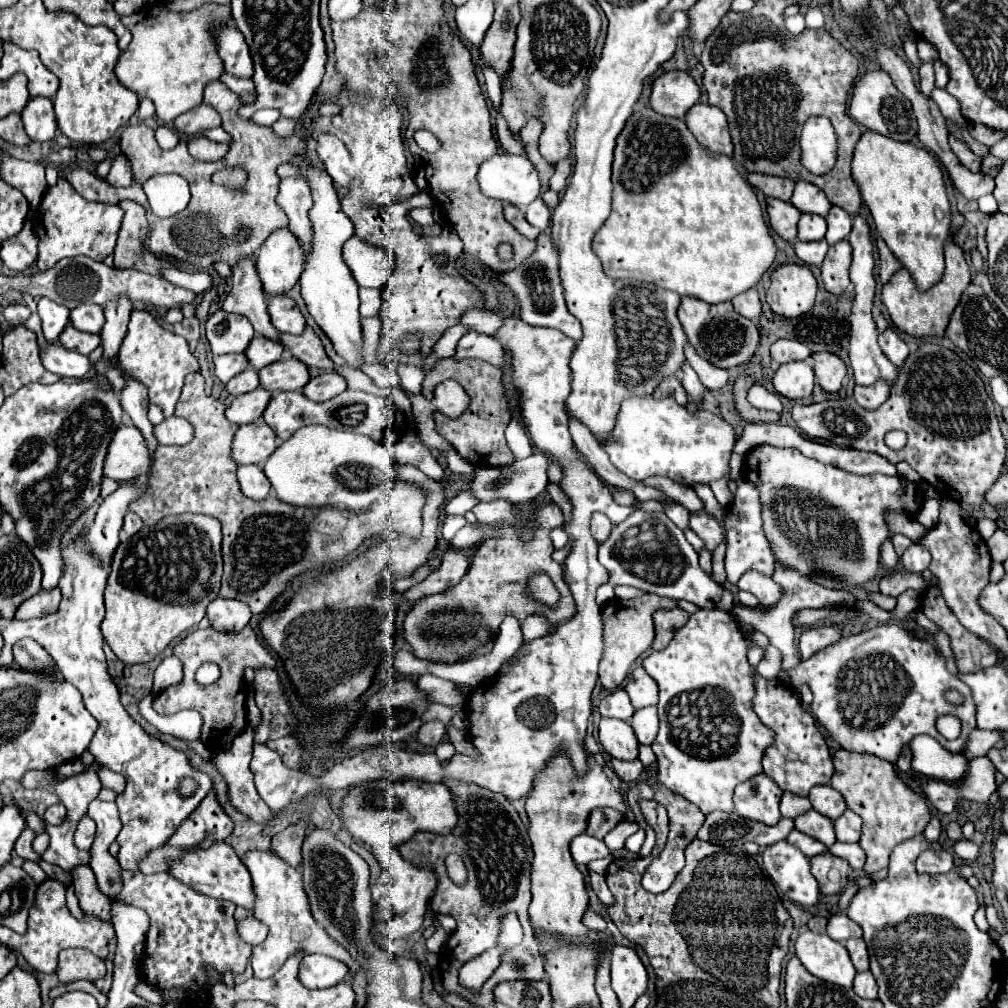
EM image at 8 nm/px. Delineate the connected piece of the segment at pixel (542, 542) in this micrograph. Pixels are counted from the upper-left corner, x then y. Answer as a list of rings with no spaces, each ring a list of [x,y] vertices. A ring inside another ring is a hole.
[[[492,500],[474,506],[474,514],[478,520],[486,520],[486,524],[494,528],[494,534],[478,544],[468,572],[456,586],[440,594],[424,596],[404,618],[404,640],[412,646],[414,656],[420,660],[456,664],[460,660],[470,660],[484,654],[492,646],[492,638],[500,630],[506,616],[514,616],[520,624],[528,616],[540,616],[556,626],[572,618],[576,612],[572,594],[562,580],[562,566],[552,560],[554,548],[548,536],[550,530],[562,526],[564,520],[558,504],[544,504],[534,514],[520,516],[508,500]],[[526,530],[534,532],[530,540],[522,538]],[[540,570],[552,578],[562,594],[556,610],[540,608],[540,604],[524,600],[524,580],[528,574]]]

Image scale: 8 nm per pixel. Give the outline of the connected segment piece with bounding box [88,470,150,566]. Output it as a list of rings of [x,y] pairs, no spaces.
[[[150,470],[130,480],[128,484],[118,486],[110,496],[104,498],[96,512],[96,520],[88,532],[88,544],[94,556],[100,556],[100,560],[104,560],[106,566],[110,566],[112,552],[120,544],[118,534],[122,528],[122,518],[128,512],[128,506],[144,494],[144,490],[148,488],[148,480]]]

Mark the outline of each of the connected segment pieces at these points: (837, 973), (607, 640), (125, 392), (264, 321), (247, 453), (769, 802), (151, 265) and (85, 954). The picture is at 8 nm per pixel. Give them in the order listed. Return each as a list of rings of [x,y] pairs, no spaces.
[[[808,930],[798,936],[794,946],[796,956],[812,976],[842,988],[854,986],[856,968],[840,942],[826,934],[814,934]]]
[[[642,594],[630,602],[608,602],[604,608],[602,608],[602,620],[604,620],[604,656],[600,660],[600,684],[608,690],[612,688],[618,688],[624,678],[628,676],[628,670],[630,666],[634,664],[634,660],[638,656],[642,656],[652,640],[654,640],[654,620],[652,620],[652,614],[656,610],[672,610],[676,608],[678,602],[672,600],[672,598],[662,598],[662,596],[656,596],[656,594]]]
[[[114,358],[112,364],[114,364],[114,368],[118,368],[122,372],[124,380],[126,380],[126,386],[120,392],[120,404],[122,404],[124,412],[132,418],[134,426],[146,438],[146,444],[148,444],[148,450],[150,450],[150,458],[154,460],[154,452],[158,448],[158,440],[154,436],[154,426],[148,420],[148,388],[140,380],[132,378],[130,374],[126,374],[118,358]]]
[[[250,258],[242,260],[232,272],[234,272],[232,290],[226,294],[226,298],[222,302],[222,310],[246,316],[252,322],[258,336],[278,342],[280,332],[270,322],[266,296],[264,296],[262,282],[258,278],[254,260],[250,260]]]
[[[256,420],[252,424],[240,426],[238,432],[234,434],[232,460],[238,466],[244,466],[244,464],[262,466],[274,450],[276,450],[274,430],[262,420]]]
[[[760,774],[754,780],[746,780],[734,792],[736,814],[746,820],[756,820],[766,826],[774,826],[780,820],[778,802],[782,790],[776,788],[776,782],[768,780],[768,776]]]
[[[122,200],[118,206],[124,210],[124,220],[118,232],[114,264],[118,268],[136,268],[152,274],[160,274],[162,268],[174,266],[172,262],[166,262],[160,256],[154,256],[148,248],[144,248],[144,240],[150,232],[146,210],[132,200]]]
[[[68,948],[60,952],[60,962],[56,970],[62,984],[76,980],[98,980],[106,974],[106,966],[102,958],[96,958],[86,948]]]

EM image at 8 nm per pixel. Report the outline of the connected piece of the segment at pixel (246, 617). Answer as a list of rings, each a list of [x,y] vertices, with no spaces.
[[[214,598],[208,604],[206,616],[210,618],[210,624],[224,632],[240,632],[250,622],[250,608],[240,600],[226,600],[226,598]]]

